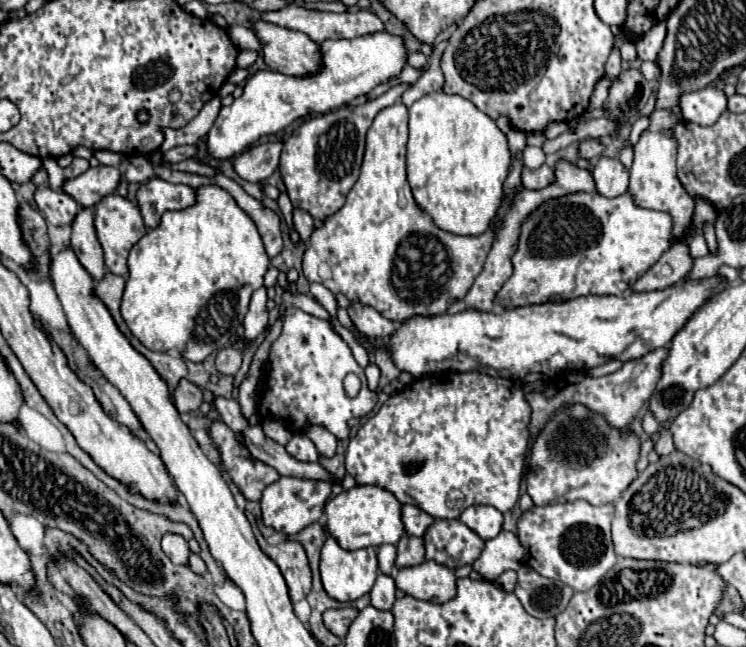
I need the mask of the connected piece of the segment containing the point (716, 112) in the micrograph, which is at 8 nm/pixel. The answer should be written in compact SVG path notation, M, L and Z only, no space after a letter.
M704 87L698 91L680 95L680 109L686 121L698 125L714 125L718 117L726 111L726 95L718 87Z

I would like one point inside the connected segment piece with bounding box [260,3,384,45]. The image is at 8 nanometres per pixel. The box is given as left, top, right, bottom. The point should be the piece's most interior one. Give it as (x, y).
(319, 25)

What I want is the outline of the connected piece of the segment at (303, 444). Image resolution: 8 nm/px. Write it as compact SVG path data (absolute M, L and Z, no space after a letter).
M294 435L288 445L286 445L286 451L298 459L298 461L318 461L318 451L316 451L316 445L306 437L306 435Z

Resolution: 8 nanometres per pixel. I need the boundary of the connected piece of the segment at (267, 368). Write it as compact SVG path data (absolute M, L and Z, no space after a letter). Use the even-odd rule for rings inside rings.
M288 307L286 317L284 317L282 337L272 343L268 361L264 363L264 381L262 381L260 399L258 399L258 417L262 421L278 419L284 427L292 429L292 433L304 433L308 427L320 425L320 427L326 427L336 439L348 439L350 437L348 421L352 417L364 417L366 413L372 411L374 405L376 405L376 393L368 389L364 369L356 363L350 347L332 329L332 325L328 321L322 321L318 317L312 317L304 311L300 311L298 307ZM348 373L356 373L362 381L362 389L360 389L358 397L354 397L354 399L346 397L344 387L342 387L342 379Z

